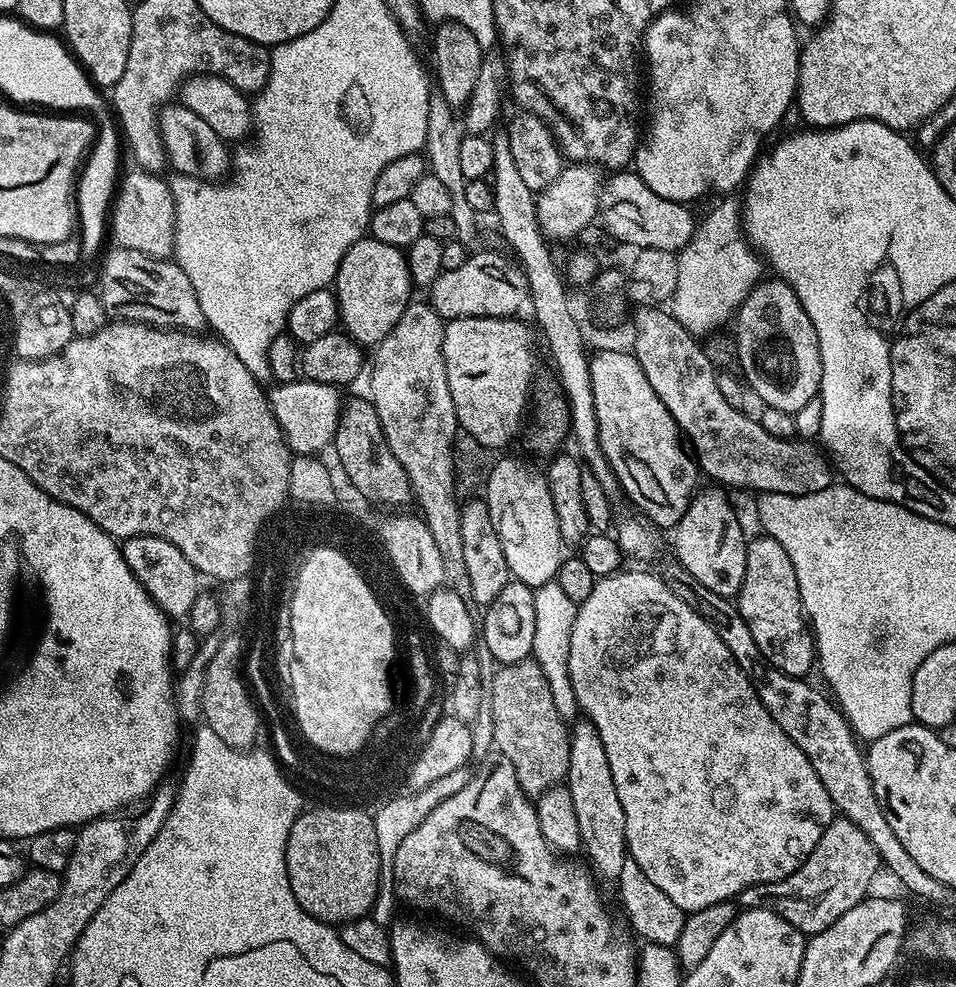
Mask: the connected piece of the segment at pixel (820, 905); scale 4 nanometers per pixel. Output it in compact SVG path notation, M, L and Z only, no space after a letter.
M841 816L833 817L830 826L823 831L818 845L810 852L810 857L794 872L778 882L758 883L747 887L736 897L737 903L743 908L768 908L771 912L786 918L788 922L805 936L813 936L832 926L838 918L846 914L851 907L864 900L869 893L869 886L876 874L881 869L880 855L874 849L862 830L858 830L849 819Z

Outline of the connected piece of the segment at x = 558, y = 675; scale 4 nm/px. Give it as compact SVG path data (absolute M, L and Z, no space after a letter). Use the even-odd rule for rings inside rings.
M557 582L542 585L534 591L534 646L531 659L538 662L546 682L550 682L554 706L565 722L575 721L580 709L574 698L574 686L570 686L570 630L574 630L577 607Z

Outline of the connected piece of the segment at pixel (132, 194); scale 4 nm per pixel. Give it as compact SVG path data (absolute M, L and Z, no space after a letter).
M132 170L128 177L121 179L118 191L114 196L114 203L110 209L110 236L117 245L130 250L138 250L142 254L150 254L154 258L163 260L173 255L174 230L176 229L176 199L172 196L172 189L167 179L161 178L154 172Z

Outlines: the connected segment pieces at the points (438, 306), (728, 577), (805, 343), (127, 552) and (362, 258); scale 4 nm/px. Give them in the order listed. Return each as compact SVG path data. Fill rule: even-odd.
M476 252L469 255L458 270L441 272L440 276L430 285L430 303L434 311L443 317L445 321L457 320L458 318L470 318L471 316L510 316L515 317L520 307L529 303L527 278L524 269L511 255L503 256L500 252Z
M720 486L708 487L712 488L701 487L693 495L686 514L682 514L675 526L676 556L684 567L681 569L706 586L706 590L719 596L736 598L740 595L742 578L746 574L746 535L728 501L729 493Z
M779 278L771 279L761 279L754 285L734 317L740 372L747 387L756 391L761 405L800 414L820 394L820 343L810 314L802 310L802 302L798 302L791 286Z
M129 536L123 541L122 551L126 566L134 574L134 578L146 590L146 594L163 610L169 618L187 617L190 606L194 606L194 598L198 591L198 573L190 562L186 562L186 554L178 550L170 542L157 536Z
M371 238L354 242L338 266L334 291L343 331L361 346L377 346L402 318L414 296L405 249L386 246L386 242Z

